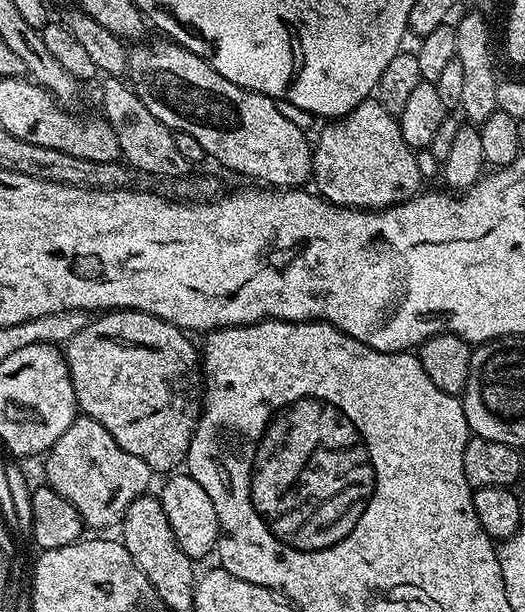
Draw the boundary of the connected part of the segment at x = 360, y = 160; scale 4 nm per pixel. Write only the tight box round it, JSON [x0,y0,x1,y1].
[311,98,424,209]

